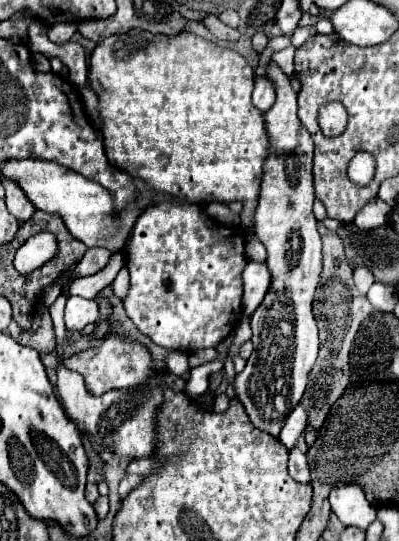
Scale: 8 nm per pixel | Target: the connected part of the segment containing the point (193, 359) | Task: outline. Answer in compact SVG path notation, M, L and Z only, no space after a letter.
M205 348L189 354L189 364L207 364L207 362L213 362L215 358L219 358L219 352L215 348Z

